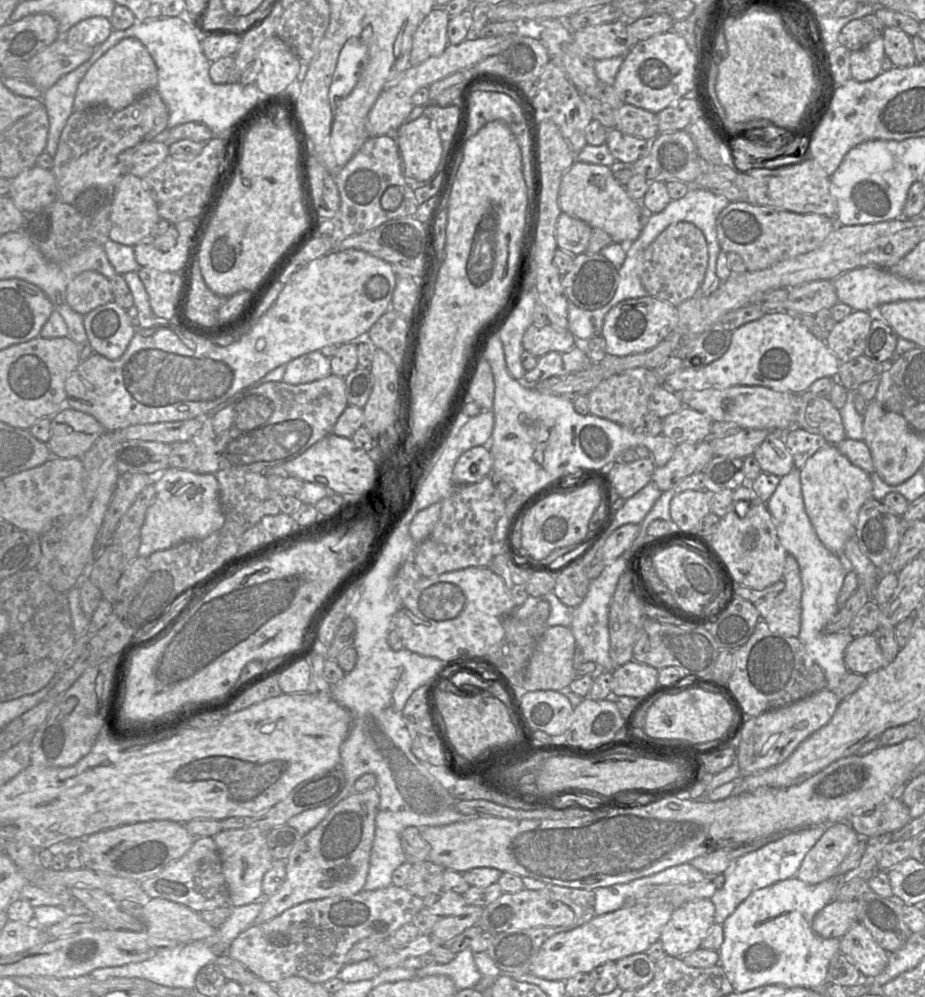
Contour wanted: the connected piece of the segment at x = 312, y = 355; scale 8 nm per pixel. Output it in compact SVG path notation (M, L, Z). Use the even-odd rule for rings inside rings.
M312 351L295 358L286 364L282 381L298 385L326 378L332 374L330 359L320 351Z

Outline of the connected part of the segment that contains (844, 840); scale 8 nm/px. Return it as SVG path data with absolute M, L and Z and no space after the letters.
M846 822L823 825L826 830L804 857L796 878L818 884L836 876L841 862L854 850L861 836Z

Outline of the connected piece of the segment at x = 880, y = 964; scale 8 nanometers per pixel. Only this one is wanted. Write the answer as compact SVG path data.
M859 922L853 924L840 938L840 952L867 978L883 972L890 953L883 949Z

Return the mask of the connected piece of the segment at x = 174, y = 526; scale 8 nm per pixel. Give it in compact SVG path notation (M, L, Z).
M168 468L154 487L156 497L146 512L138 556L149 557L156 551L169 549L185 541L204 539L223 527L225 517L215 474Z

